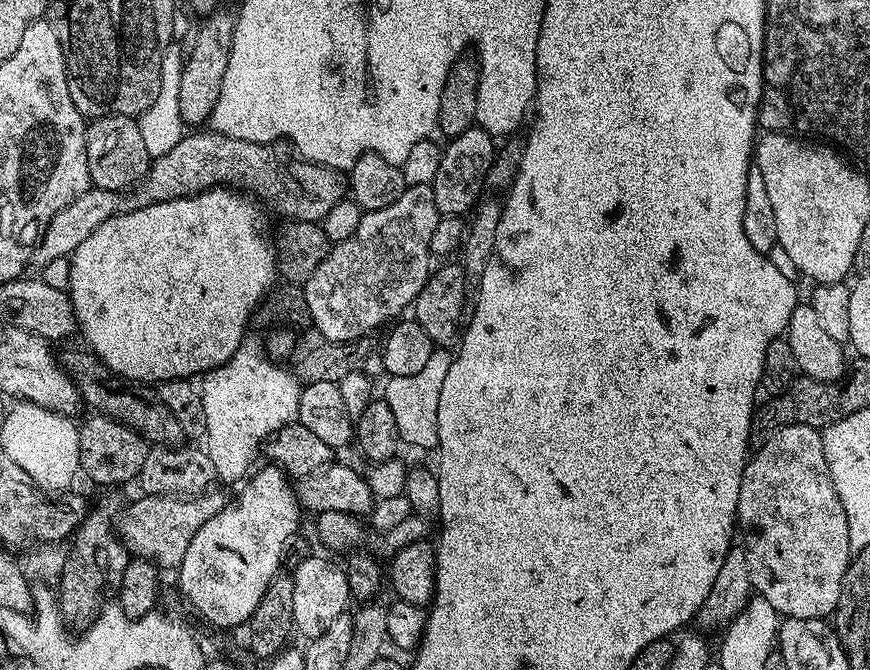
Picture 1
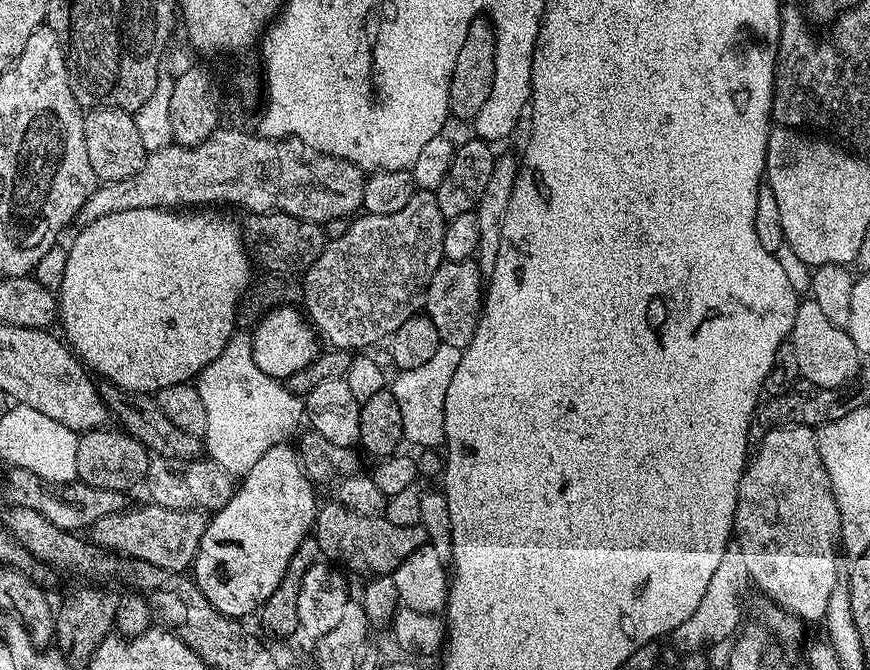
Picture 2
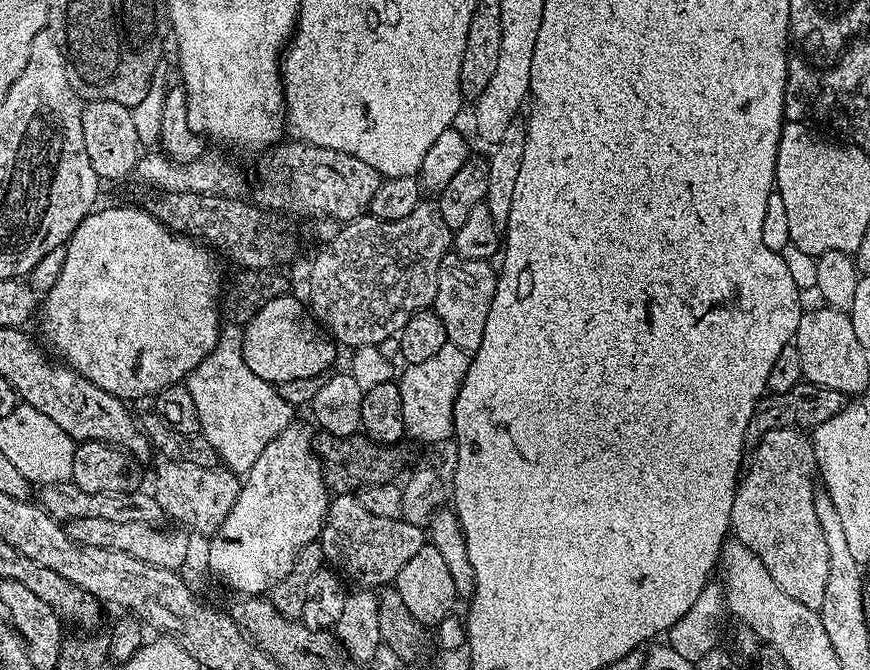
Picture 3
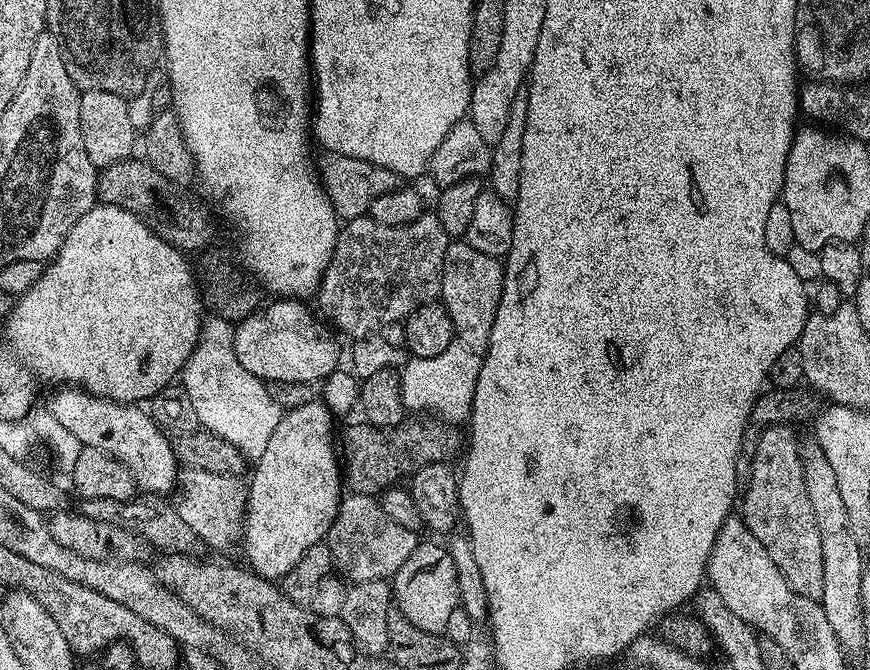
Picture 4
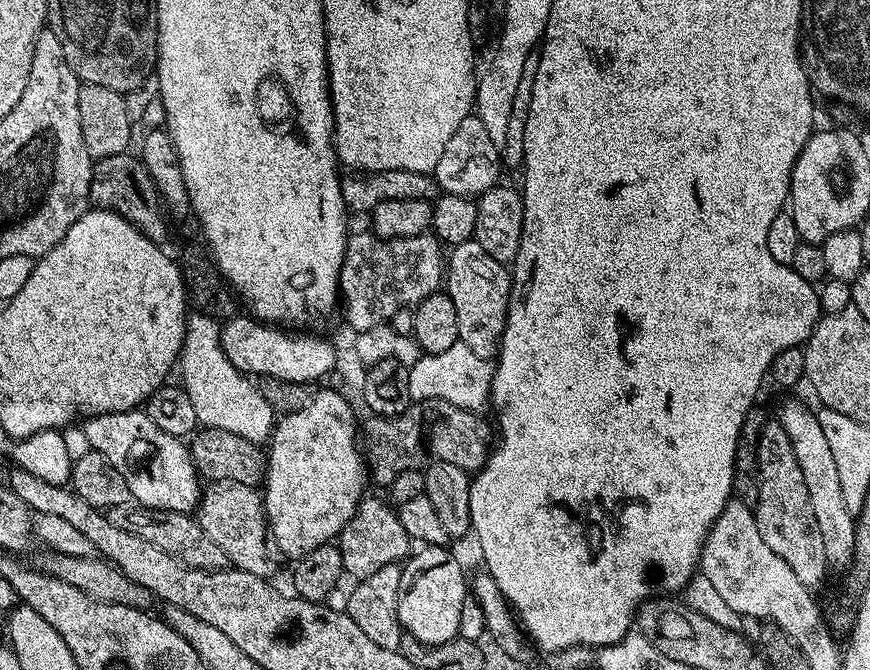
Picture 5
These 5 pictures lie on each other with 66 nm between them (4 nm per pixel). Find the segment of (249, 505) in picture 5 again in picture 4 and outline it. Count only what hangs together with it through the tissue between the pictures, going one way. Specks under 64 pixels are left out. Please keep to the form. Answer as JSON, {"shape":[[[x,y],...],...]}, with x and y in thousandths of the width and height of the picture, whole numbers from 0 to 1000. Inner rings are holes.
{"shape":[[[211,699],[203,712],[203,737],[205,743],[200,746],[202,761],[232,812],[260,821],[277,807],[285,754],[285,727],[277,712]]]}

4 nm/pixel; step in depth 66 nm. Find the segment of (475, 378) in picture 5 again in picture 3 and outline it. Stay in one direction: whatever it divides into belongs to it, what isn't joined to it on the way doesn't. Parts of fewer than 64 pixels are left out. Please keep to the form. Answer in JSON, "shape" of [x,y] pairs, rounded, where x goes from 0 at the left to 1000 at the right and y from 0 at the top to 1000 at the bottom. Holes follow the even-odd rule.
{"shape":[[[513,510],[495,534],[466,545],[456,573],[462,593],[466,646],[485,660],[508,660],[521,652],[522,600],[534,567],[540,531],[522,512]]]}

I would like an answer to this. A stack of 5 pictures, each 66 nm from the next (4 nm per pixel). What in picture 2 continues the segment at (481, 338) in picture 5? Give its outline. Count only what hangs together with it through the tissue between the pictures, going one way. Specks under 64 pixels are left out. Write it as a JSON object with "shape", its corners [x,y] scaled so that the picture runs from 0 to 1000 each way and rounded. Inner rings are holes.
{"shape":[[[510,388],[494,415],[486,464],[499,481],[507,512],[516,512],[530,522],[540,516],[554,464],[554,407],[543,388]]]}

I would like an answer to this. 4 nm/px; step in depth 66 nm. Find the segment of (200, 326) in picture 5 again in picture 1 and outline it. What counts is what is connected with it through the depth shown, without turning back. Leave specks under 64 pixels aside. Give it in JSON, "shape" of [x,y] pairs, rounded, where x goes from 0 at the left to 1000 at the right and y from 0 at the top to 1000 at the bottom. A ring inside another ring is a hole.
{"shape":[[[282,500],[274,522],[255,546],[236,557],[230,570],[230,584],[237,616],[237,660],[234,670],[244,687],[247,712],[254,719],[277,721],[287,706],[289,696],[302,663],[317,645],[337,633],[343,625],[346,575],[339,560],[322,546],[306,524],[305,509],[299,500]]]}

